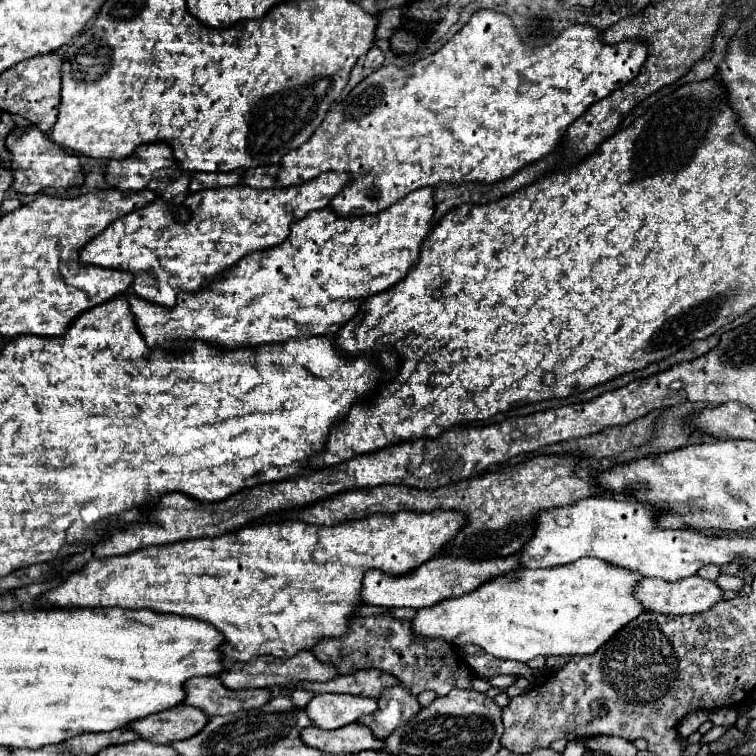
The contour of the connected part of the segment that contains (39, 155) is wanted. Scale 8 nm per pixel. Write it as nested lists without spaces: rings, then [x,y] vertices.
[[[35,125],[33,127],[15,127],[7,135],[7,151],[11,153],[11,171],[13,171],[13,183],[11,189],[23,195],[35,195],[45,187],[55,189],[67,189],[67,187],[81,187],[83,185],[83,173],[79,165],[79,157],[73,157],[65,153],[57,143],[49,141],[45,133],[41,133]]]

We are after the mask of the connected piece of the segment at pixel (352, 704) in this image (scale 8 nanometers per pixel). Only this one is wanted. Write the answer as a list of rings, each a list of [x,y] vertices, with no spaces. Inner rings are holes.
[[[323,693],[323,695],[315,695],[313,701],[305,707],[305,711],[317,727],[339,729],[339,727],[345,727],[349,723],[355,723],[361,715],[375,713],[377,699]]]

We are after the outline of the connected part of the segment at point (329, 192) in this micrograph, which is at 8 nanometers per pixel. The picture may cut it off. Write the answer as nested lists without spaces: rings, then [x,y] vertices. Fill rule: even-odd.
[[[321,173],[317,179],[297,185],[297,187],[273,187],[273,189],[251,189],[251,187],[221,187],[207,189],[193,195],[187,195],[183,201],[183,211],[169,211],[163,199],[155,199],[147,207],[131,211],[129,215],[111,223],[103,233],[99,233],[93,241],[85,243],[79,251],[81,265],[97,265],[105,269],[119,269],[133,273],[133,291],[141,295],[141,299],[149,303],[157,303],[163,307],[173,307],[179,293],[197,293],[201,291],[217,273],[235,265],[243,255],[251,251],[263,251],[275,245],[281,245],[287,235],[291,223],[303,219],[309,211],[325,209],[331,199],[349,183],[347,173]]]

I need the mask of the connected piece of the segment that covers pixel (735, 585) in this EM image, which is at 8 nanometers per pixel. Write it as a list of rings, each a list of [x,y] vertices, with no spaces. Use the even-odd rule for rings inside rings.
[[[721,573],[721,575],[717,577],[717,585],[719,585],[723,591],[739,591],[739,589],[743,587],[743,579]]]

